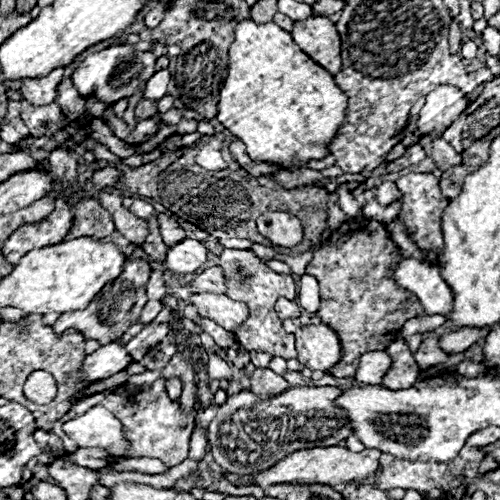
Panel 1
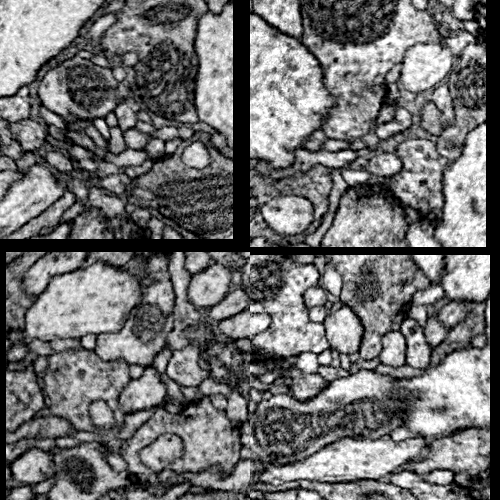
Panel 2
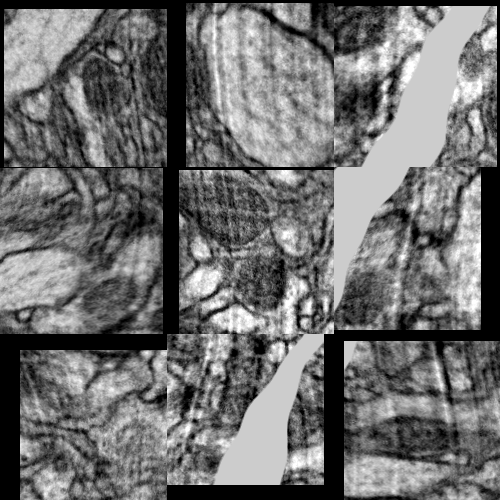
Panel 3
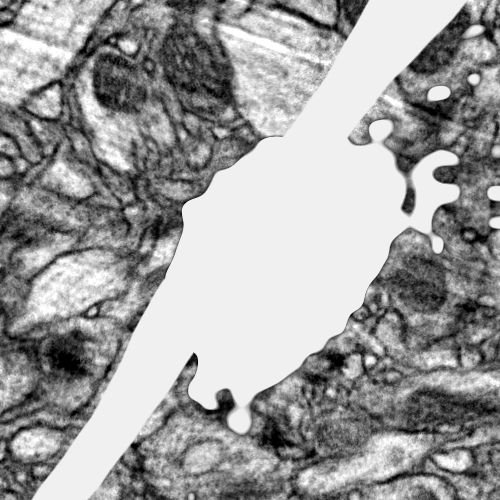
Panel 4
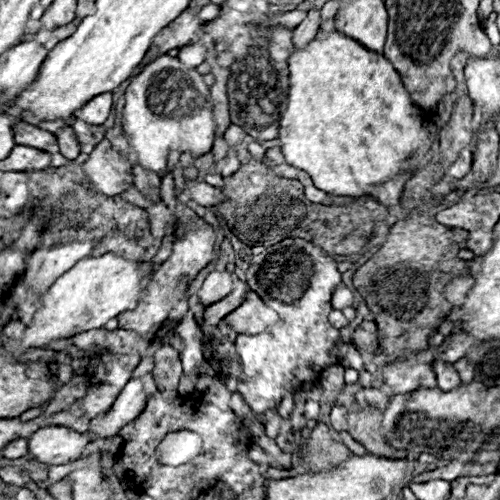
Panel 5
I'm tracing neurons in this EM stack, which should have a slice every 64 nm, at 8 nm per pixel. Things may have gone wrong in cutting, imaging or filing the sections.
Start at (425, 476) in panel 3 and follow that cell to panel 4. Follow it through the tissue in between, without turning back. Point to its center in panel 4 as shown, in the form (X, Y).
(387, 455)

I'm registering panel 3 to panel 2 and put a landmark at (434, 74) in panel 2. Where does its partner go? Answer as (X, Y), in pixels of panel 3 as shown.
(468, 97)

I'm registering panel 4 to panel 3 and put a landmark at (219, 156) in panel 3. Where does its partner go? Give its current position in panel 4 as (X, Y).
(237, 149)

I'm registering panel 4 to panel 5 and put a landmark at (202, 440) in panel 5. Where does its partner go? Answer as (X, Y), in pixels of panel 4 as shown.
(226, 447)

